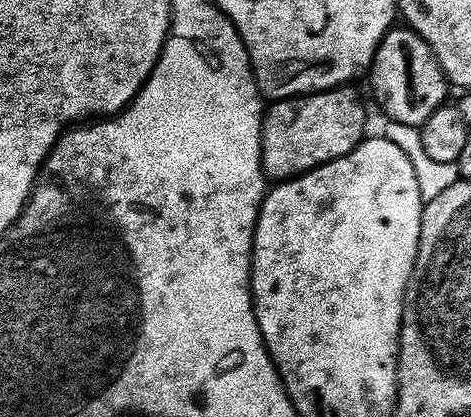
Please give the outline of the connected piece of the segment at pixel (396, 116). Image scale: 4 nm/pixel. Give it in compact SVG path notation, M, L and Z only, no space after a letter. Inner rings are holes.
M402 30L388 31L379 43L369 68L371 91L390 122L420 128L436 109L448 102L449 80L427 42L413 30Z

